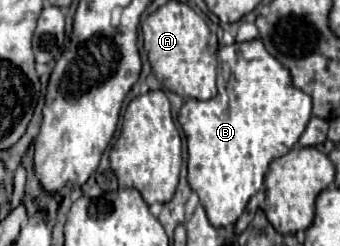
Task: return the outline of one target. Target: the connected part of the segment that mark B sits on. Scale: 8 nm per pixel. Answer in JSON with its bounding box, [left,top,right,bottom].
[179,38,311,228]

